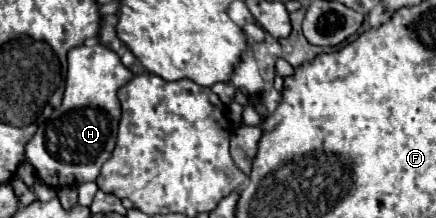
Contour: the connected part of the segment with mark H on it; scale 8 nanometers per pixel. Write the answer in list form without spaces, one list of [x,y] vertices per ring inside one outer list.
[[[82,44],[68,52],[64,100],[26,144],[26,160],[36,168],[36,174],[44,184],[56,188],[84,184],[98,178],[102,164],[110,158],[116,144],[120,122],[120,102],[116,92],[130,78],[132,72],[120,62],[118,54],[102,44]]]

